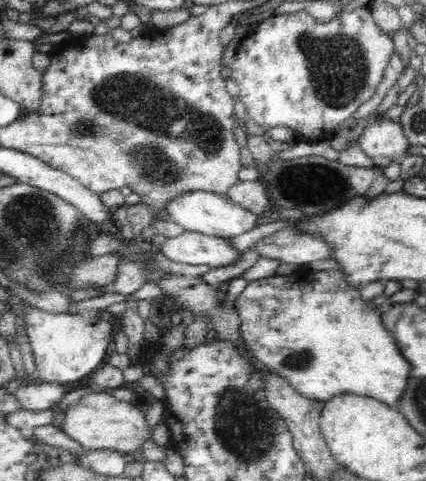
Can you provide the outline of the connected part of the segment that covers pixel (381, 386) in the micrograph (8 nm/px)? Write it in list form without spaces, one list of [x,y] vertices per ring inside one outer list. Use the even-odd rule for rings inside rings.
[[[302,270],[300,272],[294,272],[289,276],[274,274],[264,279],[259,279],[250,282],[237,297],[236,308],[239,316],[241,317],[241,337],[244,342],[252,349],[256,359],[263,363],[266,367],[269,367],[271,371],[274,371],[280,376],[284,377],[288,383],[292,385],[292,388],[296,393],[306,397],[310,400],[316,401],[331,401],[334,397],[342,396],[343,394],[354,394],[356,396],[370,397],[374,400],[380,401],[385,405],[396,407],[396,403],[404,396],[406,391],[406,385],[408,385],[408,377],[410,377],[410,363],[406,361],[396,340],[392,337],[392,334],[388,331],[388,328],[382,325],[382,312],[376,310],[372,306],[372,302],[367,302],[360,296],[360,287],[354,287],[346,280],[344,280],[344,274],[340,270]]]

